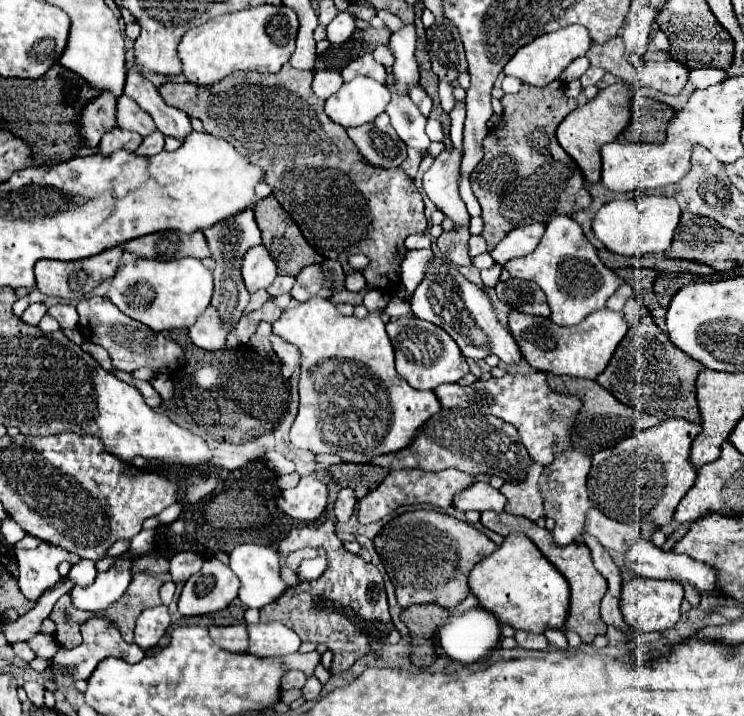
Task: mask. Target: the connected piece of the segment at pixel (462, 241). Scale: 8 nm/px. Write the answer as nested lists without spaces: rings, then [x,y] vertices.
[[[461,227],[441,233],[437,245],[441,253],[455,265],[471,265],[471,257],[467,255],[467,241],[469,241],[469,227]]]

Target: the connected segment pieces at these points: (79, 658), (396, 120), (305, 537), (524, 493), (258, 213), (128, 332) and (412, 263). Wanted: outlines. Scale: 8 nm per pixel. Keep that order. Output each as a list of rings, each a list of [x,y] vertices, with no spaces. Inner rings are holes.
[[[91,617],[91,619],[87,619],[81,625],[81,635],[83,635],[83,643],[79,647],[75,647],[75,649],[59,649],[57,655],[53,657],[51,673],[53,673],[53,681],[59,687],[75,685],[77,679],[89,679],[91,671],[105,657],[119,657],[119,659],[125,659],[127,663],[139,663],[145,657],[145,651],[137,643],[125,643],[121,639],[117,625],[109,617]]]
[[[397,79],[387,83],[387,89],[391,91],[391,101],[385,109],[385,113],[391,117],[391,125],[397,131],[397,135],[403,139],[403,143],[415,151],[423,151],[429,147],[429,137],[425,133],[427,117],[419,111],[419,107],[411,101],[407,93],[399,95],[397,91]]]
[[[327,515],[325,525],[321,527],[297,527],[293,529],[285,539],[279,543],[279,551],[284,555],[303,549],[305,547],[323,548],[327,553],[327,571],[315,579],[315,581],[301,581],[295,587],[289,587],[277,601],[269,603],[267,607],[261,609],[261,621],[269,623],[269,621],[281,621],[283,625],[287,625],[289,629],[293,629],[301,641],[309,641],[309,643],[323,643],[327,645],[327,649],[333,653],[333,665],[331,665],[331,673],[337,675],[341,671],[347,671],[359,657],[367,655],[371,651],[371,645],[375,641],[375,647],[383,647],[383,645],[391,645],[397,643],[401,639],[401,633],[397,631],[397,627],[393,625],[393,621],[389,619],[389,605],[387,605],[387,595],[385,595],[385,587],[383,587],[383,577],[377,571],[377,567],[373,563],[367,563],[365,559],[361,559],[359,555],[349,553],[347,549],[343,549],[343,543],[337,539],[335,529],[333,529],[333,517]]]
[[[531,463],[527,479],[523,483],[505,483],[499,491],[505,495],[505,511],[537,521],[543,517],[543,499],[539,497],[539,473],[541,465]]]
[[[273,195],[261,199],[255,205],[255,219],[257,225],[261,229],[261,237],[263,237],[263,245],[269,251],[269,255],[273,257],[273,261],[277,263],[277,273],[279,275],[297,275],[303,267],[313,265],[313,263],[321,263],[323,257],[305,241],[305,237],[301,235],[299,227],[295,225],[295,221],[289,217],[289,213],[279,205],[279,201],[275,201]]]
[[[89,297],[89,299],[79,301],[77,313],[79,313],[79,331],[83,333],[83,337],[105,347],[113,365],[121,371],[131,373],[139,367],[149,367],[159,373],[165,373],[167,369],[173,369],[177,365],[177,361],[183,357],[183,349],[175,341],[167,339],[163,333],[151,331],[147,325],[143,325],[139,321],[127,317],[125,313],[115,309],[115,305],[111,305],[105,297]]]
[[[431,249],[407,251],[403,259],[403,285],[407,287],[409,295],[415,291],[421,277],[425,277],[425,263],[431,259],[431,255],[433,255]]]

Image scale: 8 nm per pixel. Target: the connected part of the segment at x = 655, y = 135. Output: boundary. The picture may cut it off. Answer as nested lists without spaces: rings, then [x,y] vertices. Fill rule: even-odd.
[[[637,97],[635,103],[635,119],[631,125],[617,137],[619,143],[627,141],[639,141],[639,143],[663,143],[665,141],[665,129],[667,123],[673,119],[675,111],[659,103],[655,99],[647,97]]]

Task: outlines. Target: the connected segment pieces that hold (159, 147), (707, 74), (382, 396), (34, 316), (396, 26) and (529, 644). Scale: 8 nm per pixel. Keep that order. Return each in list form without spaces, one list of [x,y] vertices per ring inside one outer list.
[[[155,131],[149,137],[143,139],[143,143],[137,147],[137,155],[157,155],[159,151],[163,151],[163,133]]]
[[[693,69],[689,71],[689,81],[697,87],[697,89],[705,89],[717,83],[723,83],[727,79],[727,73],[721,69]]]
[[[311,297],[283,311],[273,331],[293,343],[303,357],[299,413],[291,427],[291,443],[297,449],[339,455],[345,463],[371,463],[377,455],[411,445],[417,429],[441,409],[433,391],[413,389],[395,371],[393,345],[379,311],[365,319],[345,317],[329,299]]]
[[[31,303],[25,313],[21,315],[21,319],[27,323],[27,325],[37,325],[41,321],[41,317],[47,313],[47,307],[43,303]]]
[[[379,11],[377,15],[379,15],[379,17],[381,17],[381,21],[383,21],[383,23],[389,27],[389,31],[391,31],[391,33],[395,33],[395,31],[399,31],[399,29],[403,27],[401,19],[399,19],[397,15],[389,13],[389,11]]]
[[[517,631],[515,633],[517,645],[523,649],[535,649],[535,651],[545,651],[549,649],[549,641],[545,635],[537,635],[537,633],[527,633],[527,631]]]

